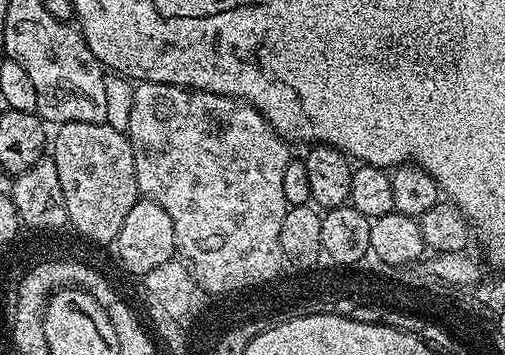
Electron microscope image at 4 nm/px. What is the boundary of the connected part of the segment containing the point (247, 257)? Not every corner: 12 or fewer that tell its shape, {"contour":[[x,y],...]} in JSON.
{"contour":[[139,82],[136,187],[212,289],[276,272],[289,142]]}

